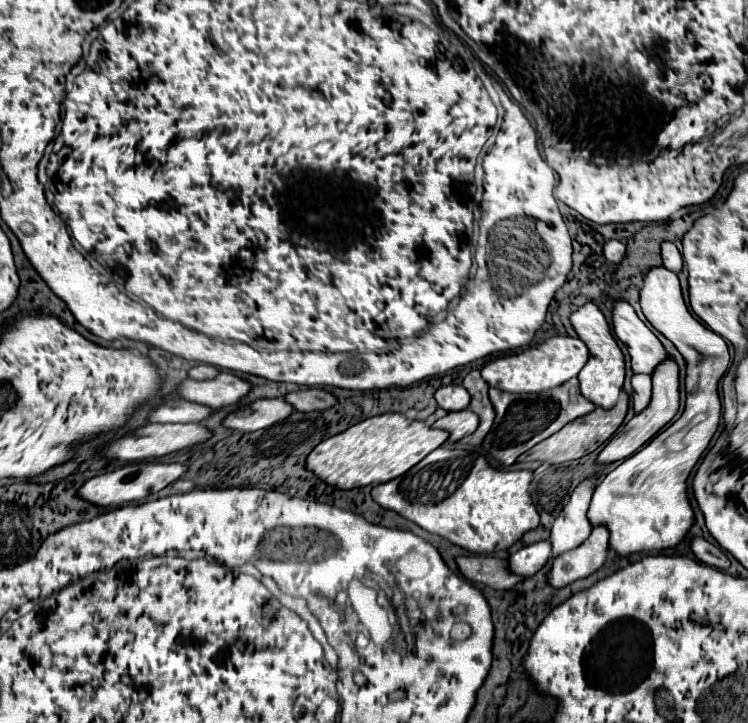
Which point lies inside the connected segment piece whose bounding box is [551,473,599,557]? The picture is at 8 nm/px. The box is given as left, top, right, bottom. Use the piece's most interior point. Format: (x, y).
(572, 527)

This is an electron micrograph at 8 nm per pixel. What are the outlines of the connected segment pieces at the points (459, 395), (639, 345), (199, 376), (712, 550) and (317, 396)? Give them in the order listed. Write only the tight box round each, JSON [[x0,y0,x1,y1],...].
[[435,385,469,411],[613,299,667,373],[189,365,221,381],[689,535,729,571],[285,389,337,411]]

